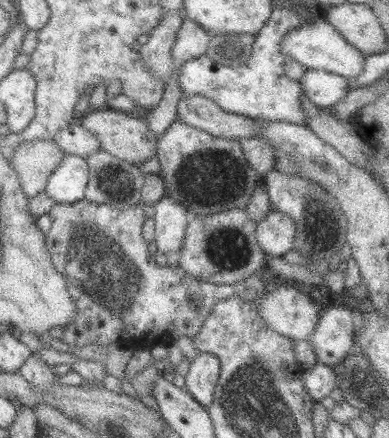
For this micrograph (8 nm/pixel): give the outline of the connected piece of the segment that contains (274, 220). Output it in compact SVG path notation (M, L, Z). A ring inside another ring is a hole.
M270 210L263 220L256 223L256 241L268 257L282 256L294 248L295 227L289 216Z

